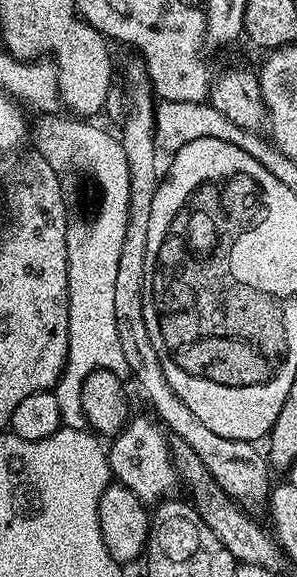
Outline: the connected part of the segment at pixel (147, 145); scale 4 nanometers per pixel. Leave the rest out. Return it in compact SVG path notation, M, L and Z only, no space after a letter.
M135 60L135 63L128 66L125 72L125 80L127 82L125 86L125 92L127 94L127 110L125 112L125 118L123 120L123 126L119 130L120 144L122 149L125 150L126 162L129 164L129 174L130 174L130 204L129 204L129 220L126 222L125 230L125 239L122 242L121 254L118 256L117 264L117 277L113 285L113 318L117 322L117 342L121 342L121 354L125 354L125 366L127 367L130 379L135 379L135 384L137 387L143 391L143 396L147 399L147 404L152 408L150 411L154 413L157 417L158 423L162 425L164 429L171 436L176 436L181 438L181 442L185 442L193 450L193 454L197 454L197 458L201 458L201 462L205 462L205 470L209 470L211 477L217 482L217 486L221 486L221 490L229 497L231 500L235 501L244 512L248 514L259 514L259 512L268 507L269 497L273 487L273 479L271 480L272 473L269 471L268 461L265 459L264 453L262 451L258 452L256 445L250 440L234 440L233 438L221 438L221 434L213 434L213 430L209 430L209 426L205 426L205 422L201 422L197 418L197 414L193 414L193 410L189 410L189 406L185 406L185 402L181 402L181 398L177 398L177 394L173 390L173 386L169 386L169 378L165 378L165 370L161 370L161 362L159 361L159 355L157 350L153 350L153 342L149 342L149 330L145 327L145 298L143 297L143 291L145 290L145 274L144 274L144 264L145 264L145 250L148 246L148 230L149 230L149 217L152 213L152 202L155 197L156 190L158 188L159 173L157 174L157 154L159 155L159 147L155 142L155 96L154 93L150 90L150 80L147 76L146 70L142 61Z

